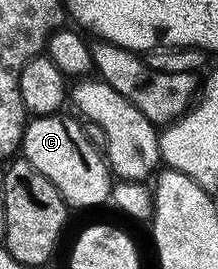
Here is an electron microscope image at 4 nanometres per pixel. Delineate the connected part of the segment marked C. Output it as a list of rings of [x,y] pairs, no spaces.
[[[65,116],[33,117],[25,126],[25,134],[21,136],[20,152],[24,160],[29,161],[35,171],[39,171],[39,175],[47,175],[47,179],[51,179],[66,206],[93,209],[110,200],[110,168],[106,158],[95,151],[95,147],[91,147],[91,139],[83,135],[82,122],[76,116]]]

